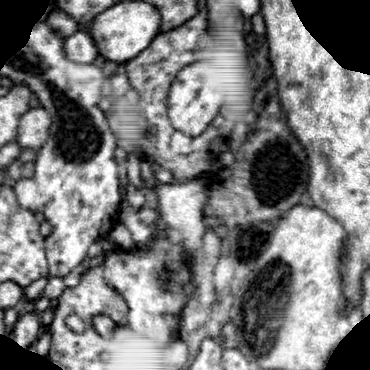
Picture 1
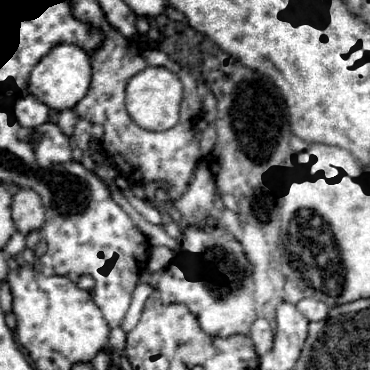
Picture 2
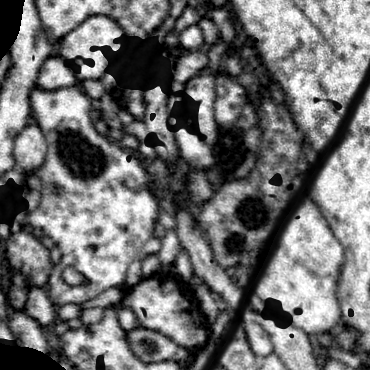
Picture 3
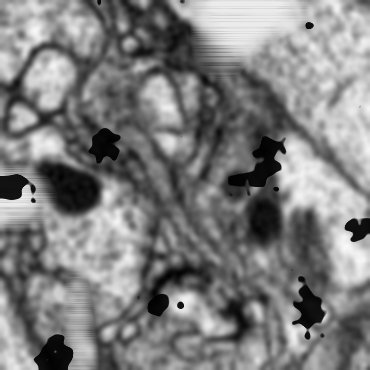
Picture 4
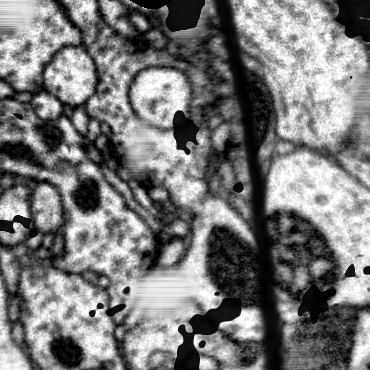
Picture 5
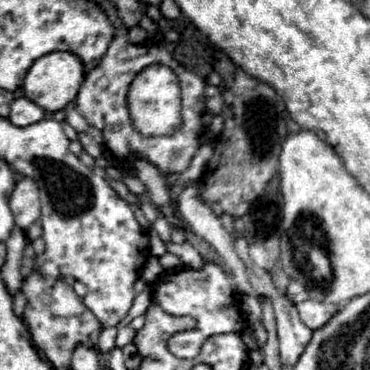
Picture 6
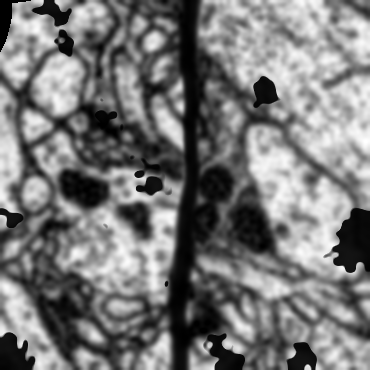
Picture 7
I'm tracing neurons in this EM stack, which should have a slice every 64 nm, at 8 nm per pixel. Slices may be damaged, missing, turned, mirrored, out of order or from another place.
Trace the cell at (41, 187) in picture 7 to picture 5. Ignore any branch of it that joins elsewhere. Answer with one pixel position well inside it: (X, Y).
(47, 206)

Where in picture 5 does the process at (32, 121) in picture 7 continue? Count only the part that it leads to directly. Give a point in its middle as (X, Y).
(47, 107)

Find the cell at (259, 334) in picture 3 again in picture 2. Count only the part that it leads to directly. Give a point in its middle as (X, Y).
(316, 311)

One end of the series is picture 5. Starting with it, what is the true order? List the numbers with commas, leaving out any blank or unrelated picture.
5, 2, 1, 6, 4, 3, 7

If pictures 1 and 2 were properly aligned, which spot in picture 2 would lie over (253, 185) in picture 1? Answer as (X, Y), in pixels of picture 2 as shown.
(243, 149)

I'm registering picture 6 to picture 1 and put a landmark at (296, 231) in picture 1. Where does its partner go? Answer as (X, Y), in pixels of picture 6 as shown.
(301, 172)

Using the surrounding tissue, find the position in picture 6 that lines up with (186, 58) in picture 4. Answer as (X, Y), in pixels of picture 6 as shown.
(190, 54)

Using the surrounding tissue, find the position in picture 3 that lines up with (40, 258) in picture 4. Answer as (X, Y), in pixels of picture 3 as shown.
(32, 219)

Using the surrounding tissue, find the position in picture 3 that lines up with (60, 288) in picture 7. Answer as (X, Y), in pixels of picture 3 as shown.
(30, 244)

